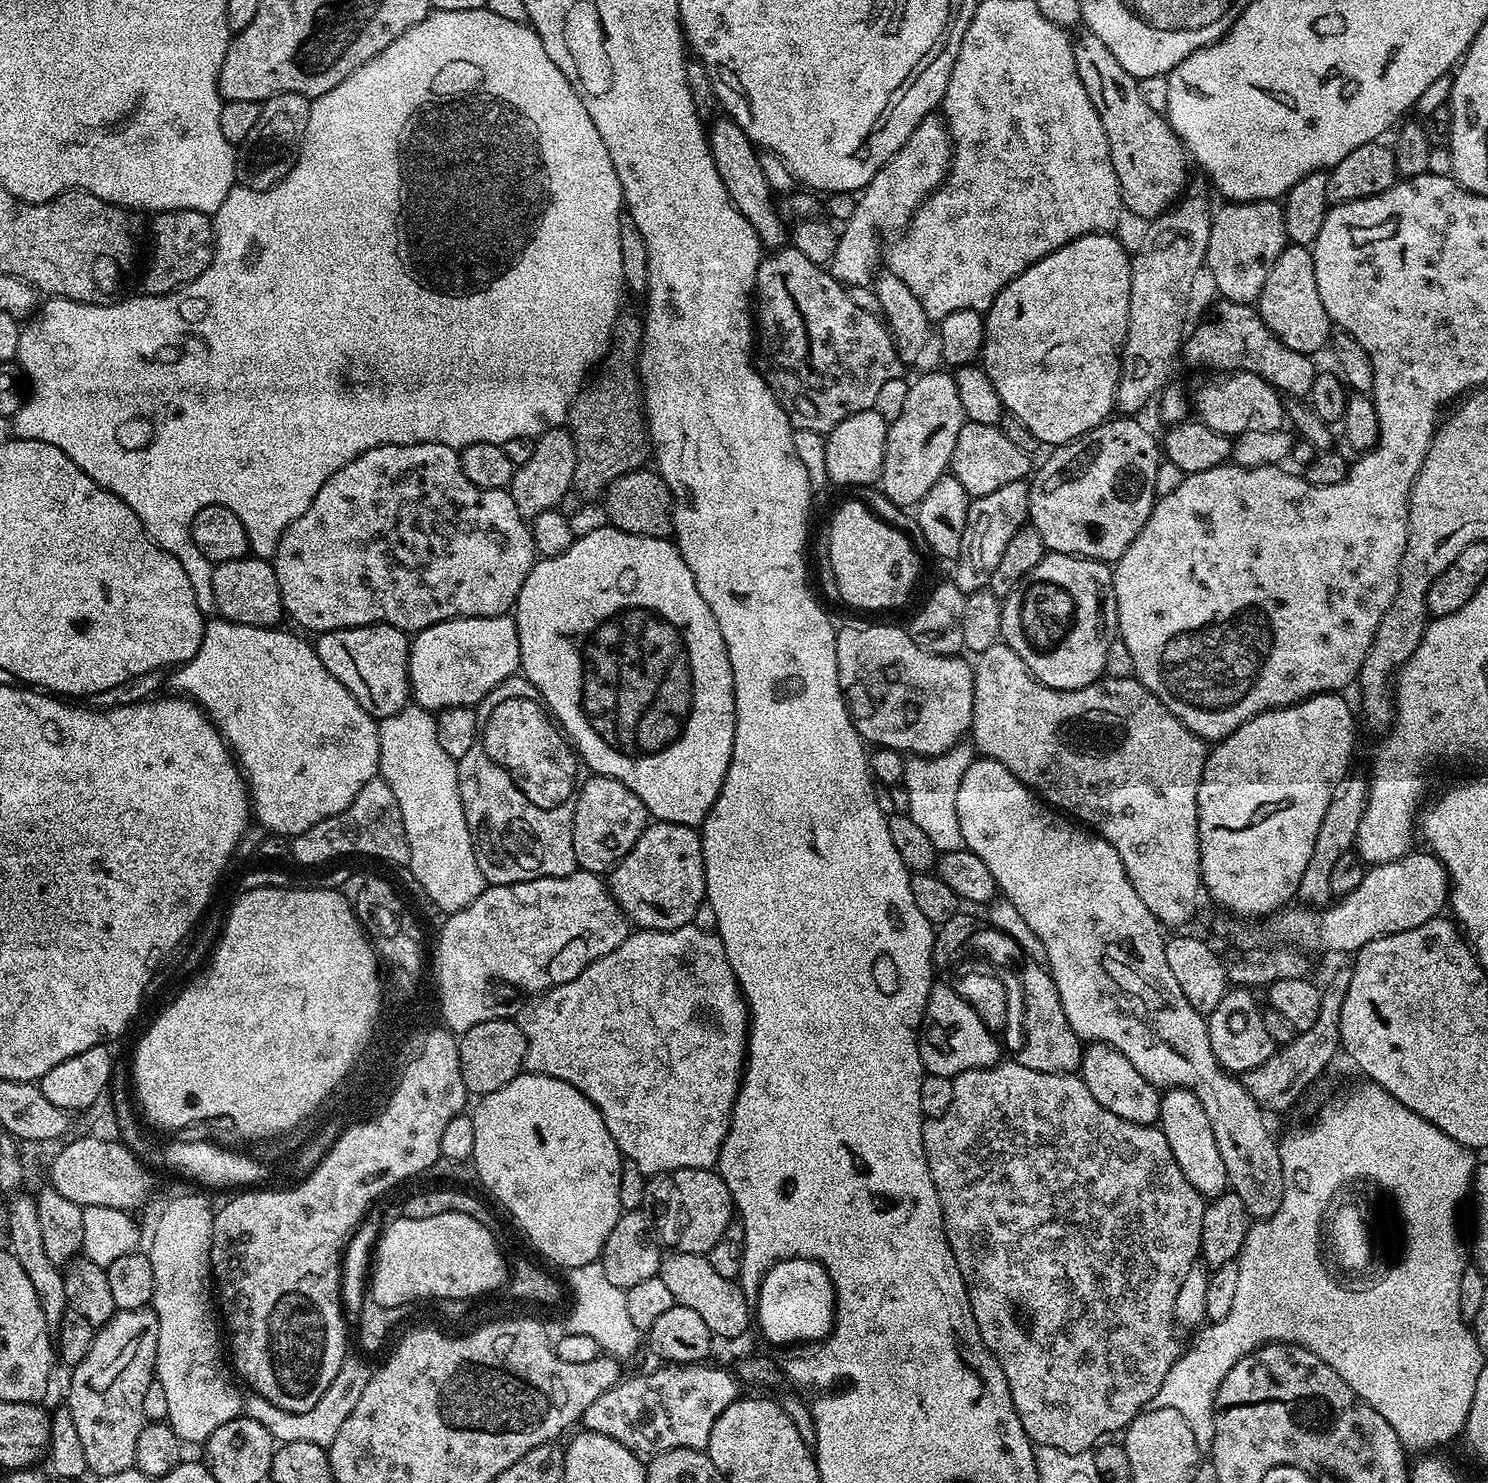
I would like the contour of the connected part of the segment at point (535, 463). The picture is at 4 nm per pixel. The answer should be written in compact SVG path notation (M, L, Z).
M567 427L551 428L543 432L536 440L534 454L530 454L530 462L519 465L512 475L510 491L514 498L514 506L518 506L518 514L525 521L535 520L538 514L559 509L562 498L572 488L576 451L572 441L572 433Z

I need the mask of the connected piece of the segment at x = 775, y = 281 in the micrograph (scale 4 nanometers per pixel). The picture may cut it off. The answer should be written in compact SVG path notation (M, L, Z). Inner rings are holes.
M791 246L781 247L771 254L765 255L760 262L760 268L756 271L756 287L754 289L755 303L760 303L760 316L758 312L758 356L764 359L762 363L762 375L768 384L768 389L776 395L776 401L784 407L784 412L788 415L788 421L792 423L793 429L804 432L821 432L827 434L832 428L850 416L858 414L867 408L874 408L875 398L878 397L878 390L885 385L886 380L894 376L898 368L898 357L896 347L892 345L892 333L877 313L862 310L862 306L857 306L853 301L849 289L835 280L831 271L827 267L810 262L806 254L802 254L797 248Z

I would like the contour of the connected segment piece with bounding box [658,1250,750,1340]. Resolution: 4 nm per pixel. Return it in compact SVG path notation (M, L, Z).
M668 1250L660 1257L659 1278L670 1289L673 1301L690 1310L695 1310L702 1319L706 1321L706 1326L710 1326L713 1337L729 1340L738 1334L749 1331L748 1325L748 1300L744 1297L744 1292L739 1288L739 1283L730 1278L722 1278L714 1271L714 1266L710 1266L707 1255L690 1254L689 1252L677 1252Z

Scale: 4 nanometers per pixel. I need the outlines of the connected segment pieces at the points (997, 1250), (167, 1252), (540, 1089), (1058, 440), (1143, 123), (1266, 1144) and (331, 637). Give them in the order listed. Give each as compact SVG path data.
M1000 1062L987 1068L966 1070L952 1077L954 1102L950 1102L950 1110L946 1110L946 1114L942 1114L942 1118L925 1119L922 1142L924 1143L926 1162L930 1166L930 1178L934 1178L934 1190L938 1190L938 1198L942 1206L944 1233L950 1242L954 1262L958 1262L958 1270L962 1274L964 1285L968 1288L968 1301L970 1310L974 1314L974 1322L978 1326L982 1342L991 1350L992 1357L996 1359L998 1366L1002 1366L1002 1374L1006 1378L1006 1386L1010 1390L1014 1410L1022 1422L1022 1430L1026 1430L1028 1439L1032 1441L1033 1445L1054 1446L1054 1450L1066 1450L1066 1454L1078 1454L1095 1449L1101 1441L1111 1437L1108 1436L1111 1432L1119 1433L1127 1428L1138 1413L1145 1411L1151 1405L1154 1394L1158 1394L1158 1386L1162 1386L1166 1374L1179 1359L1182 1345L1172 1337L1172 1332L1174 1333L1174 1302L1178 1299L1178 1290L1182 1286L1182 1281L1186 1279L1186 1274L1190 1274L1190 1270L1197 1267L1198 1264L1206 1200L1190 1186L1190 1182L1186 1182L1186 1176L1182 1174L1182 1170L1178 1170L1178 1162L1174 1158L1174 1154L1170 1154L1170 1142L1166 1142L1166 1134L1160 1131L1159 1127L1126 1122L1122 1118L1118 1118L1118 1114L1110 1114L1110 1110L1106 1110L1106 1106L1100 1105L1095 1100L1094 1094L1090 1094L1086 1082L1079 1075L1042 1074L1038 1070L1030 1070L1026 1066L1022 1066L1018 1062L1008 1063Z
M176 1196L164 1208L164 1213L156 1220L156 1229L152 1232L152 1245L146 1248L146 1255L150 1266L154 1270L154 1278L156 1285L154 1286L154 1294L152 1295L151 1307L156 1313L156 1317L160 1319L158 1326L158 1346L156 1347L156 1371L155 1379L162 1382L162 1387L166 1390L166 1399L170 1405L168 1411L167 1423L172 1425L172 1429L178 1433L181 1441L199 1445L208 1439L210 1434L214 1434L214 1430L218 1430L218 1426L222 1426L226 1422L235 1420L242 1412L242 1392L239 1392L230 1381L227 1380L228 1368L224 1365L224 1356L226 1360L226 1348L220 1345L220 1328L216 1325L216 1316L212 1313L212 1304L214 1308L214 1292L210 1287L210 1273L212 1271L212 1259L210 1258L210 1250L212 1249L212 1217L214 1208L208 1205L208 1200L204 1196Z
M525 1071L514 1077L506 1086L494 1090L488 1096L479 1097L476 1112L471 1113L474 1122L474 1154L471 1162L477 1168L479 1183L484 1183L484 1188L490 1195L496 1196L496 1200L512 1215L512 1220L524 1231L524 1236L545 1256L556 1264L561 1264L564 1270L586 1266L587 1263L599 1261L600 1251L606 1246L606 1238L610 1238L610 1230L614 1230L614 1222L618 1222L620 1213L620 1199L618 1198L618 1186L622 1171L622 1157L616 1140L606 1130L606 1122L599 1110L588 1101L574 1086L570 1086L565 1080L559 1080L553 1076L543 1076L540 1072Z
M1093 234L1091 236L1079 236L1071 240L1066 246L1054 250L1046 258L1030 265L1025 272L1018 274L1004 289L994 298L989 306L984 321L984 350L982 353L982 367L984 373L994 382L994 390L998 390L998 398L1002 398L1005 409L1011 415L1017 416L1028 427L1030 434L1041 445L1059 446L1069 444L1080 436L1103 424L1113 415L1116 403L1116 387L1120 377L1120 351L1124 348L1124 339L1128 329L1128 315L1130 314L1130 278L1132 277L1132 261L1130 253L1124 249L1115 235Z
M1091 34L1083 35L1075 37L1072 45L1074 66L1078 66L1078 78L1082 78L1094 110L1098 110L1114 174L1118 174L1120 199L1125 209L1151 222L1185 195L1190 160L1184 143L1161 113L1150 110L1146 98L1142 98L1139 80L1122 70L1122 62L1110 54L1106 42Z
M987 758L973 759L966 774L962 774L962 786L958 786L958 826L962 826L964 847L969 852L978 854L978 858L982 858L982 862L986 862L990 874L994 874L996 887L1002 893L1003 899L1012 903L1018 910L1018 914L1022 914L1022 918L1026 918L1026 926L1030 926L1030 930L1034 930L1034 934L1038 934L1044 947L1046 967L1058 986L1058 994L1062 998L1062 1006L1066 1010L1066 1018L1076 1035L1084 1042L1099 1042L1116 1048L1133 1063L1135 1070L1138 1070L1138 1073L1142 1074L1146 1081L1158 1089L1189 1088L1202 1102L1202 1110L1206 1110L1206 1118L1210 1118L1210 1126L1214 1130L1214 1142L1218 1142L1218 1154L1222 1154L1222 1163L1226 1166L1229 1189L1236 1192L1238 1198L1242 1198L1242 1206L1246 1206L1248 1215L1253 1221L1269 1220L1274 1214L1278 1214L1278 1206L1282 1206L1284 1183L1282 1182L1282 1158L1277 1137L1275 1135L1268 1136L1268 1124L1264 1121L1265 1113L1255 1098L1246 1090L1246 1086L1233 1073L1225 1072L1224 1067L1214 1058L1214 1050L1210 1050L1208 1021L1198 1010L1194 1010L1194 1006L1190 1006L1190 1002L1186 1002L1186 994L1182 994L1182 990L1178 987L1178 981L1170 971L1170 965L1166 963L1165 929L1156 916L1150 914L1146 902L1142 902L1142 898L1138 898L1138 890L1134 890L1134 886L1122 866L1122 858L1118 858L1118 850L1114 850L1114 846L1110 846L1110 842L1106 842L1087 827L1065 818L1059 811L1053 810L1032 789L1027 788L1018 778L1014 778L1014 774L1010 774L1010 770L1006 770L1006 766L1002 766L997 760Z
M389 624L335 628L315 637L314 647L322 666L350 690L350 694L373 718L393 716L410 703L408 682L409 633Z

